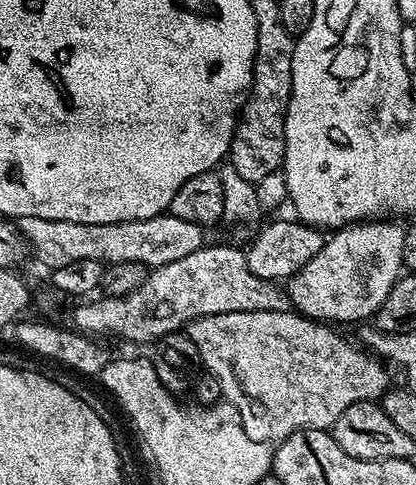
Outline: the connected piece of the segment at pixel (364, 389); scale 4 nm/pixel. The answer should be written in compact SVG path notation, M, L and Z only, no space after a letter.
M289 309L211 314L197 318L185 329L200 351L202 366L217 377L222 398L239 413L247 437L268 444L311 428L328 430L345 409L353 404L380 400L390 388L385 365L376 356L349 344L335 331L338 330L328 324Z

